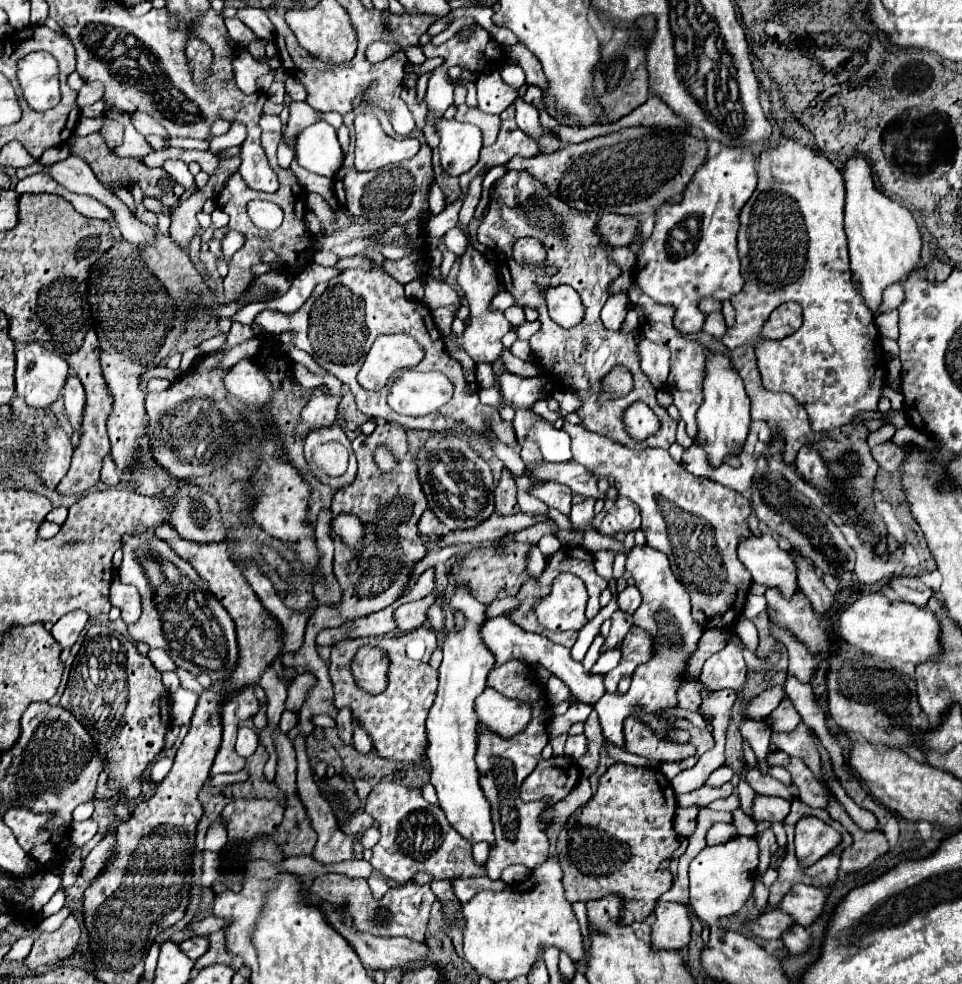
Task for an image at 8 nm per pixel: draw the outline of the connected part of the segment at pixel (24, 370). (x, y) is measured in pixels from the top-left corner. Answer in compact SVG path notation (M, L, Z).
M29 343L23 349L17 349L15 355L17 355L17 395L23 397L25 403L33 409L49 409L59 399L61 389L65 387L65 381L71 375L69 363L61 355L41 347L39 343Z

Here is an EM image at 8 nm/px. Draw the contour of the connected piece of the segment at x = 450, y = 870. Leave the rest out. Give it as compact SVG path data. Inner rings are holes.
M379 781L365 803L365 811L375 819L375 825L381 831L379 843L373 847L373 859L371 865L373 869L381 871L393 881L409 881L421 871L431 873L435 879L457 879L457 877L485 877L485 865L477 865L473 855L471 855L471 845L461 837L447 821L443 809L439 805L431 805L421 797L421 789L417 787L407 787L407 785L397 785L397 781Z

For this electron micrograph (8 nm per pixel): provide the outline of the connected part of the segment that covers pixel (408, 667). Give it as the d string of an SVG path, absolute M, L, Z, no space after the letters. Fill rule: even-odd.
M419 627L401 637L365 637L365 639L345 639L333 645L331 651L331 681L335 685L335 707L349 707L353 717L367 729L373 739L373 747L379 755L395 761L417 761L427 745L425 733L425 717L433 705L433 697L437 693L437 671L431 669L429 659L437 649L435 633L429 627ZM363 645L373 645L387 653L389 657L389 673L387 673L387 689L379 695L365 693L353 673L351 661Z

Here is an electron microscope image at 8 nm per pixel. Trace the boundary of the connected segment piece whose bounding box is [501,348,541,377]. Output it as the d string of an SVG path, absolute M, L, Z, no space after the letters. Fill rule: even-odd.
M503 349L501 354L501 359L503 360L507 371L515 375L522 377L534 377L541 375L541 371L537 364L535 365L532 361L523 361L520 358L515 357L510 349Z

